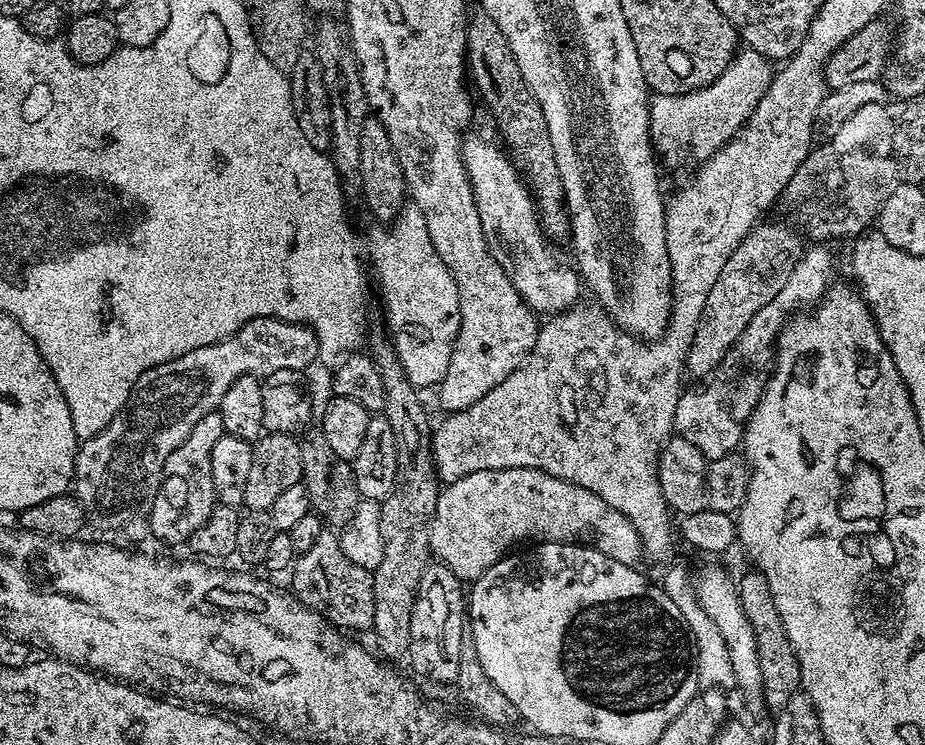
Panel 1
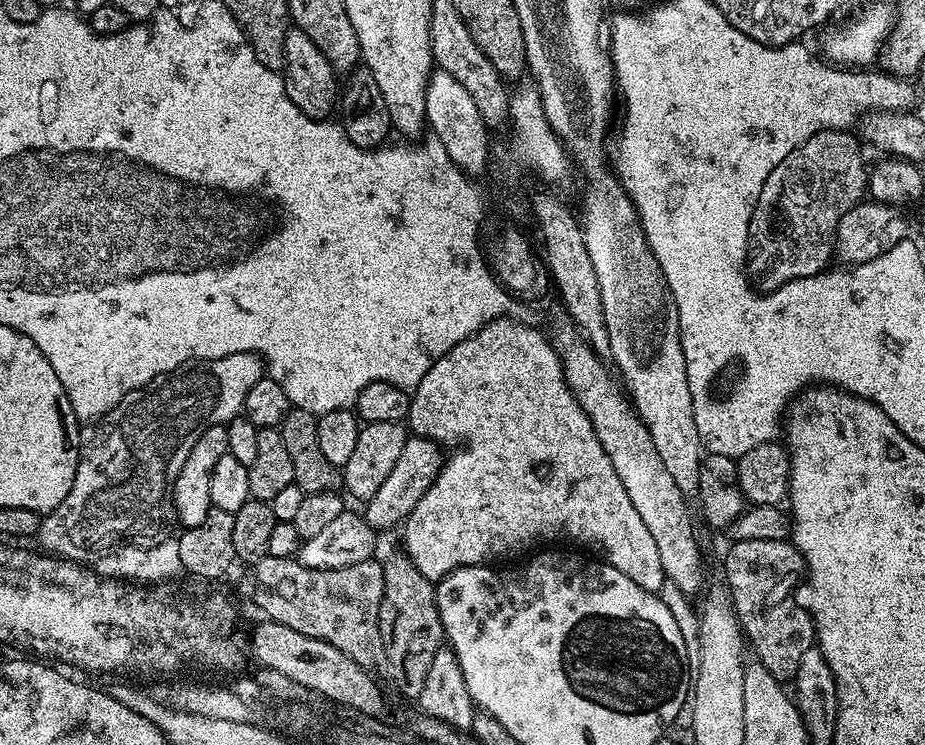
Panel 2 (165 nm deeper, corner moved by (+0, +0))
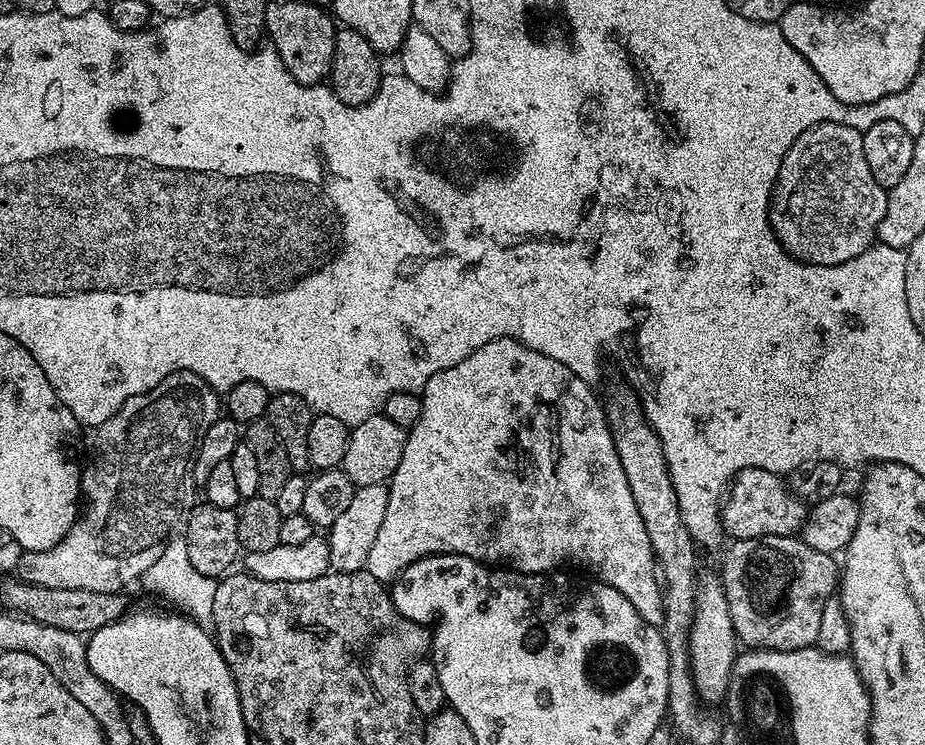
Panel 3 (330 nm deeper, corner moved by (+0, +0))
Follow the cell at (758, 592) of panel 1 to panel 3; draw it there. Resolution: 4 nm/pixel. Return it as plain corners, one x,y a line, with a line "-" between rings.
796,534
732,540
727,548
724,569
719,569
718,575
724,586
737,641
748,648
771,646
778,650
794,650
813,647
822,623
822,609
828,600
833,599
838,588
837,561
831,555
814,550

